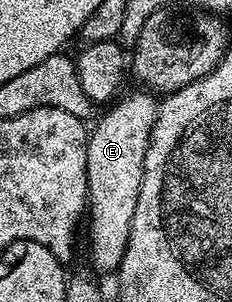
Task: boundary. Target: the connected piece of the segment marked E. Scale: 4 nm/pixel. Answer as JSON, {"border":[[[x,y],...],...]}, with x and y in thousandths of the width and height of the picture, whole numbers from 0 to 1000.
{"border":[[[599,301],[603,308],[569,308],[556,321],[522,318],[496,341],[470,344],[466,361],[431,391],[409,391],[414,417],[392,417],[379,444],[379,483],[371,487],[371,593],[379,596],[379,689],[371,695],[371,758],[379,745],[379,838],[397,848],[397,877],[431,904],[496,907],[517,887],[526,858],[543,844],[543,818],[560,791],[560,765],[569,762],[569,728],[578,725],[578,685],[595,685],[595,646],[612,632],[612,593],[621,589],[621,543],[629,540],[629,500],[638,480],[655,470],[655,424],[672,417],[672,364],[681,334],[651,305]]]}

